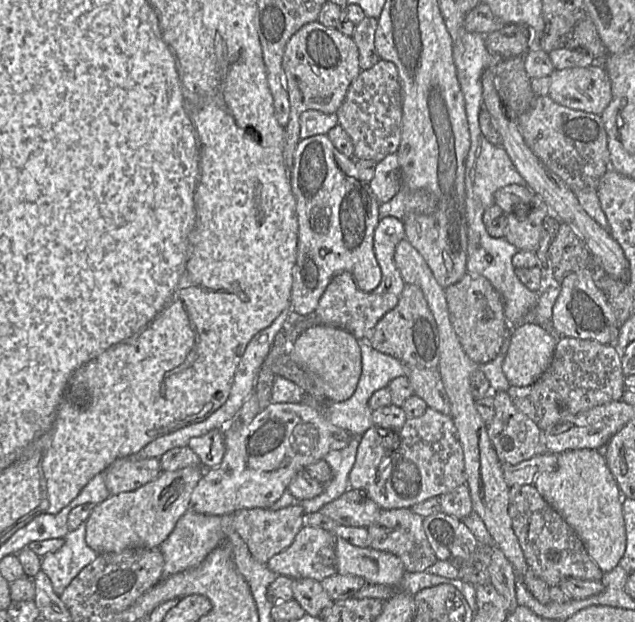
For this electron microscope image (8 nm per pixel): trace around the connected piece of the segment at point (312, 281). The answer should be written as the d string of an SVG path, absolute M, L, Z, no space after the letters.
M318 134L298 142L291 168L291 186L296 198L298 244L292 269L291 310L303 316L314 316L320 297L332 278L342 272L353 276L359 290L373 291L381 281L381 269L374 254L374 230L381 219L376 196L357 171L355 160L342 154L327 134Z

